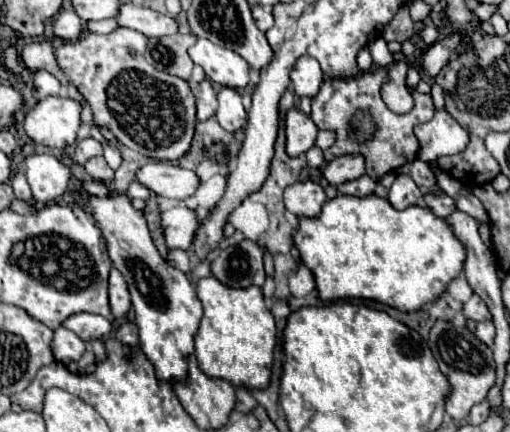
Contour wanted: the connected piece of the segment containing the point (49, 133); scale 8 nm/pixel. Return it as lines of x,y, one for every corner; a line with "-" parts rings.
46,97
26,115
28,137
50,149
64,149
76,141
82,105
68,97

